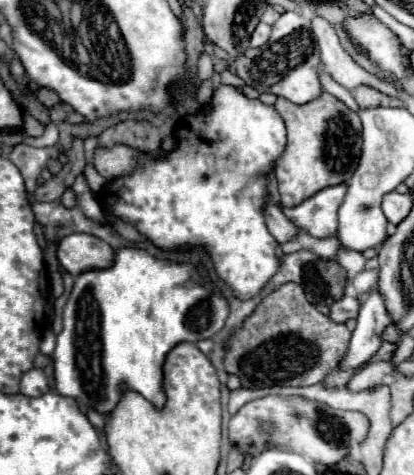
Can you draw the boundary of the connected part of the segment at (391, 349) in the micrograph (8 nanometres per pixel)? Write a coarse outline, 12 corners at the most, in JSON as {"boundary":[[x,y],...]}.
{"boundary":[[383,342],[367,364],[391,360],[397,350],[395,344]]}

